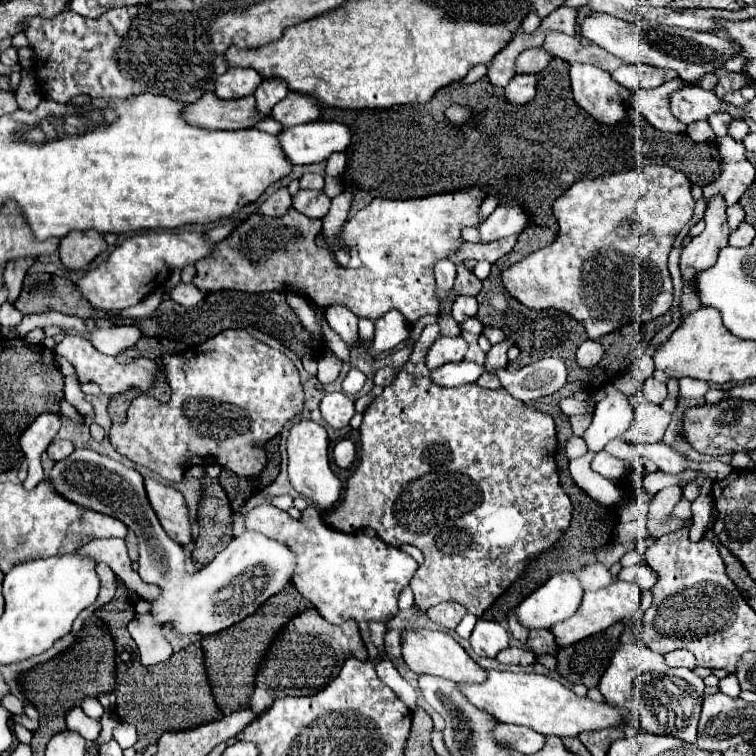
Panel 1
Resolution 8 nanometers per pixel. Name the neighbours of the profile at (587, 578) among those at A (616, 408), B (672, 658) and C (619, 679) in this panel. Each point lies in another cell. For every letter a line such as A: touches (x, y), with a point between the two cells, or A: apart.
A: apart
B: apart
C: apart

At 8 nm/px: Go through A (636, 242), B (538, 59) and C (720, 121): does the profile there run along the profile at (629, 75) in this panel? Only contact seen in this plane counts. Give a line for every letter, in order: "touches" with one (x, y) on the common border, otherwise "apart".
A: apart
B: apart
C: apart

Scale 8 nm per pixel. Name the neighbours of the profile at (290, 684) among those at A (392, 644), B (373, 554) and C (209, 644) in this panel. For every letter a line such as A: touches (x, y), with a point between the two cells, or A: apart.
A: apart
B: touches (329, 621)
C: touches (267, 649)

